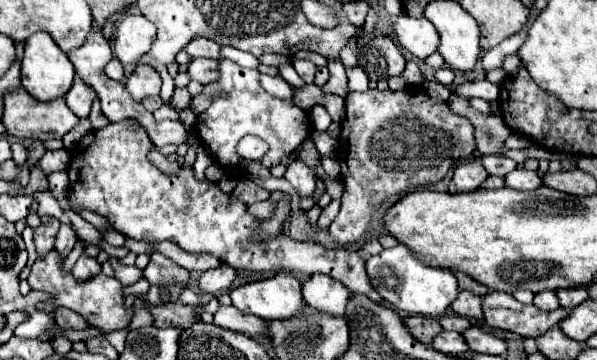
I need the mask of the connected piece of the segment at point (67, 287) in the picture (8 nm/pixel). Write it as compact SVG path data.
M49 251L45 257L39 257L33 267L31 273L27 277L27 283L33 291L43 291L43 293L51 293L55 299L47 301L47 303L37 303L35 309L43 311L47 315L55 313L55 307L65 307L71 309L75 313L79 313L89 325L97 327L103 335L111 333L111 331L119 331L119 329L127 329L131 319L133 319L133 305L127 307L125 305L125 295L123 295L123 285L119 283L117 277L107 277L103 273L95 275L93 279L87 281L79 281L75 279L71 273L63 273L63 261L65 257L59 255L57 251Z

